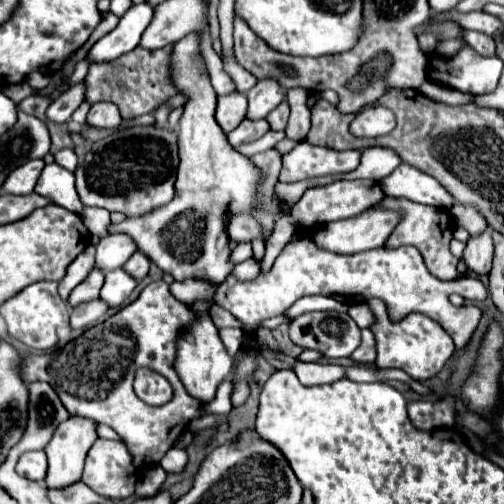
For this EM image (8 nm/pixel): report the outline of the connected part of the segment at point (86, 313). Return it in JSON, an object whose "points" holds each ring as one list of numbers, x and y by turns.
{"points":[[95,299,91,303,81,303,81,305,73,307,71,309,71,329,93,327,107,309,109,307,101,299]]}

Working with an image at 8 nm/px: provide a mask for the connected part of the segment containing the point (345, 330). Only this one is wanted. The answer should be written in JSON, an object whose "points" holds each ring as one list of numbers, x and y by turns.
{"points":[[315,311,291,321,291,339,303,349,317,349,325,357,349,357,361,343,361,329,347,313]]}

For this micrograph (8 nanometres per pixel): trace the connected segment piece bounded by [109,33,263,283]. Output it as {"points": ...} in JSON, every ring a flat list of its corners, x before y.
{"points":[[201,33,185,35,179,43,175,43,171,53,171,83,185,95,187,103,183,107,183,115,179,121,179,169,177,169,177,183,175,183,175,197,167,207,159,207,141,217,129,217,119,225,109,225,109,233,127,233,133,237,137,247,151,257,165,273,171,273,175,281,183,281,187,277,193,279,209,279,213,283,221,283,233,269,227,255,229,235,227,235,227,219,233,213,247,213,251,215,257,205,257,187,263,181,263,173,259,167,245,157,243,153,231,149,221,127,215,121,215,101,217,93,211,85,209,71,201,53]]}

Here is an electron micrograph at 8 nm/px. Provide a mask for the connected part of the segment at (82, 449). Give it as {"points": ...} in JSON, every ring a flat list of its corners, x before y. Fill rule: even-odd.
{"points":[[71,415,67,421,59,423,59,427,55,429,51,441,45,447,45,453,47,453,47,459,49,459,49,469,47,469,47,477,45,477,47,487,63,489,63,487,79,481,81,471,83,471,83,463,85,463,85,455,97,439,99,439,97,423,87,419,87,417]]}

